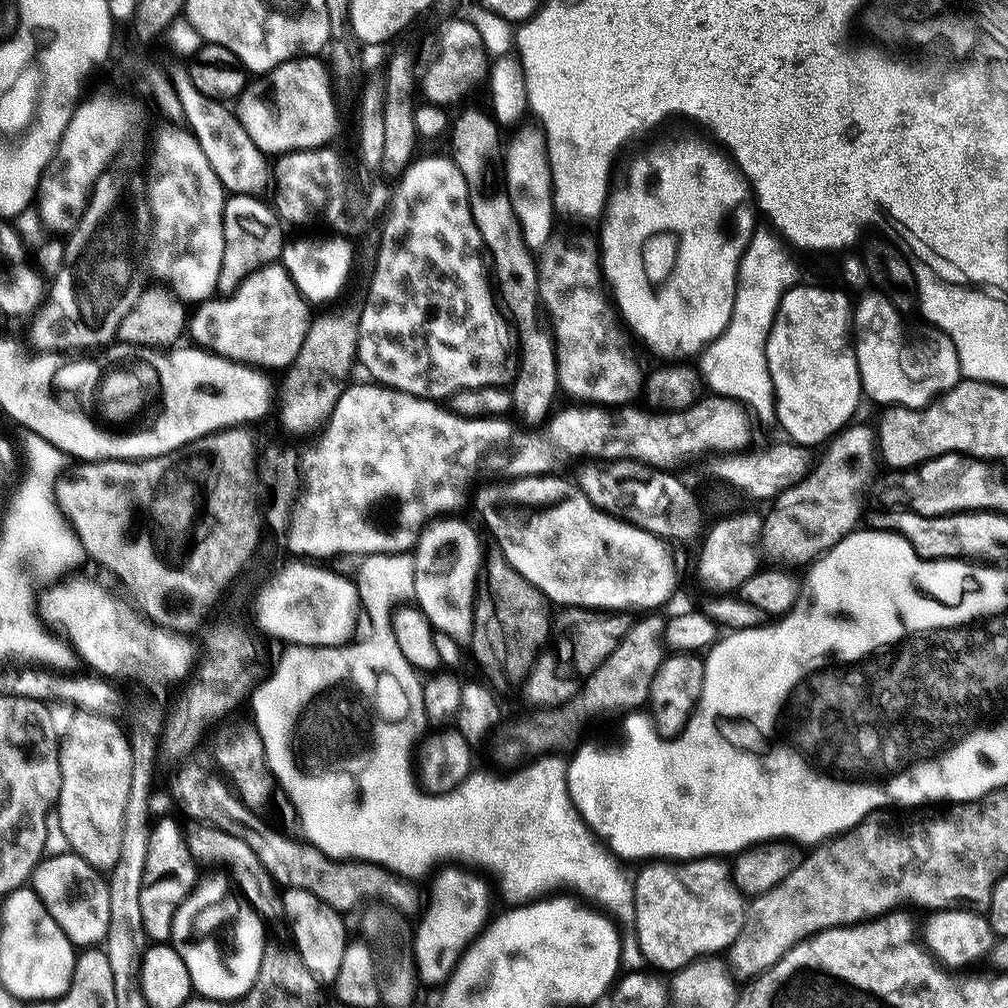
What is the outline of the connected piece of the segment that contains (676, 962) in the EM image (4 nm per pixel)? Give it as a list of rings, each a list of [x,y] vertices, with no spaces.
[[[701,858],[683,862],[652,862],[634,876],[636,898],[636,944],[653,969],[664,974],[675,974],[688,964],[705,956],[731,949],[744,925],[745,897],[732,882],[727,863],[718,858]]]

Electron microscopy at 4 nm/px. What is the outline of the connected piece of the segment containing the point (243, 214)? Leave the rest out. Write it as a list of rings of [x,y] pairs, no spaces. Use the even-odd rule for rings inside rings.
[[[229,195],[224,201],[224,249],[222,270],[216,283],[217,293],[234,292],[250,274],[281,259],[286,243],[285,225],[271,203],[264,201],[263,204],[260,200],[259,195]]]

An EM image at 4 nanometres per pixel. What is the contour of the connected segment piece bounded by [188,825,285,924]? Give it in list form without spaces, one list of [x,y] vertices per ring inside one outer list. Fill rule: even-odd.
[[[199,825],[197,829],[191,832],[188,839],[191,856],[197,860],[197,863],[201,865],[212,862],[224,864],[231,870],[234,882],[242,892],[240,894],[244,902],[251,905],[265,923],[271,924],[279,919],[282,920],[285,917],[283,895],[269,874],[268,868],[254,853],[254,850],[241,839],[234,838],[233,835],[226,834],[225,831],[217,828]]]

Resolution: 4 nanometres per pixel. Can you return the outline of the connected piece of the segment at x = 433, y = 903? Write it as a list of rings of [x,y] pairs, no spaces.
[[[444,866],[431,877],[432,889],[428,896],[426,892],[426,903],[419,913],[420,921],[415,921],[410,947],[414,971],[423,983],[425,980],[428,984],[443,985],[455,972],[469,945],[489,923],[493,915],[492,892],[483,878],[479,871],[464,866]]]

